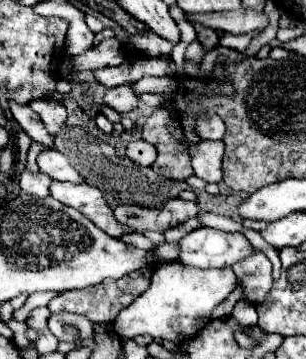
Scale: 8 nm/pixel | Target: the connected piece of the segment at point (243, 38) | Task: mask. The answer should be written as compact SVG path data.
M225 33L221 39L219 39L219 45L223 45L223 47L231 47L231 49L241 49L241 51L245 51L249 45L249 39L253 39L253 35L233 35L229 33Z

